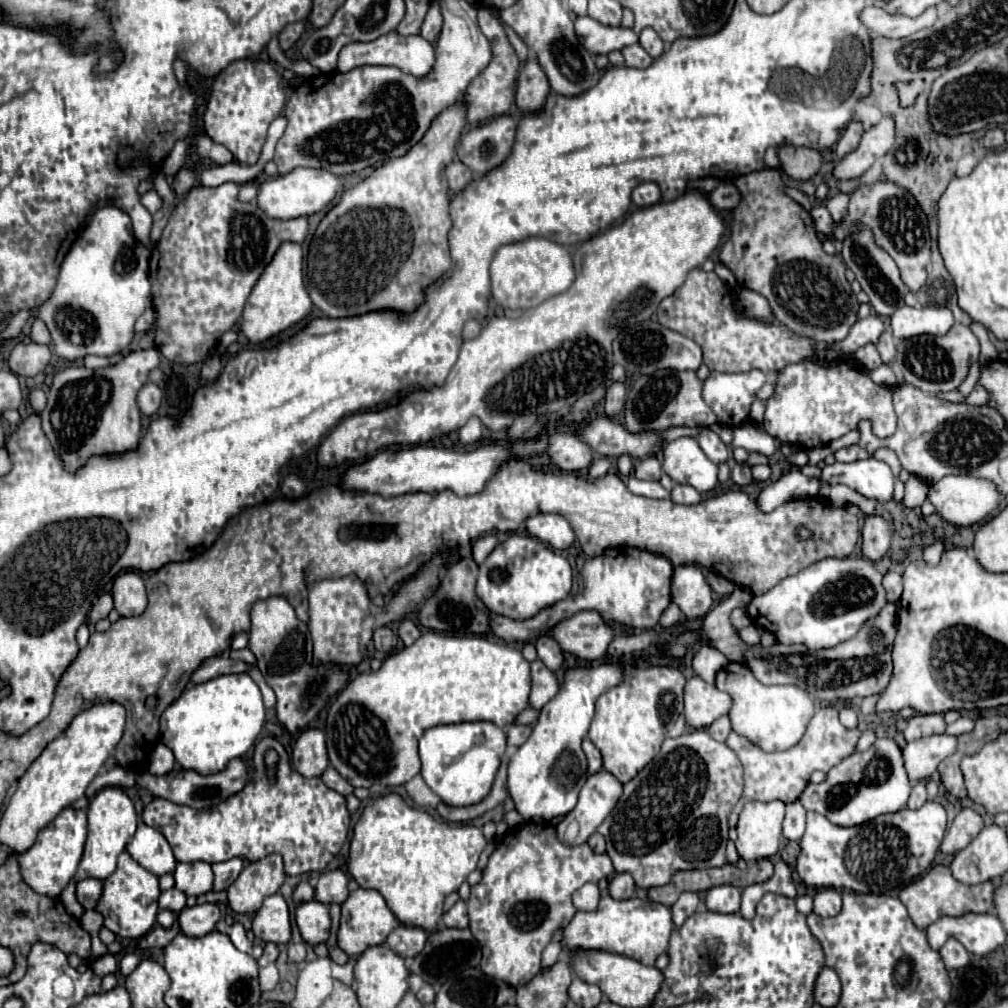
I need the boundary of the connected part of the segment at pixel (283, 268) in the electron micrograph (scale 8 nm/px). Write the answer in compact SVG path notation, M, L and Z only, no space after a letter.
M283 243L279 251L275 253L273 261L265 267L263 275L259 277L257 285L253 287L245 311L243 311L243 323L241 331L251 343L263 343L271 339L273 335L279 335L287 331L289 327L303 321L307 315L311 315L313 303L309 299L309 293L303 285L303 251L297 243Z

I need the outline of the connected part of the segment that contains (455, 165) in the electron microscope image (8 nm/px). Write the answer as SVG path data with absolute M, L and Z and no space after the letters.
M455 159L455 161L451 161L451 163L447 165L445 175L447 175L449 189L451 189L453 193L461 193L461 191L473 181L473 173L471 173L469 167L465 167L459 159Z

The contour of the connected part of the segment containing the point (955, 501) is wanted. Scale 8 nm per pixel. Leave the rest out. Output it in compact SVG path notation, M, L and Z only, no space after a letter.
M947 475L935 485L931 485L929 489L929 501L935 505L937 513L945 521L953 525L963 525L963 527L983 521L987 515L991 515L1001 505L1003 499L1005 495L1001 495L1001 491L997 491L997 487L989 483L989 479L973 479L969 475Z

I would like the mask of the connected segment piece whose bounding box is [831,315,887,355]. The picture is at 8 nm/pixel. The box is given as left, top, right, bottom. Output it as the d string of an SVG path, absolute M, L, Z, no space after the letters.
M869 315L867 319L859 319L851 327L849 335L841 343L833 343L831 349L841 349L841 351L851 355L853 351L857 351L859 347L865 347L869 343L877 345L879 337L883 335L885 329L887 329L887 325L885 325L885 321L879 315Z

